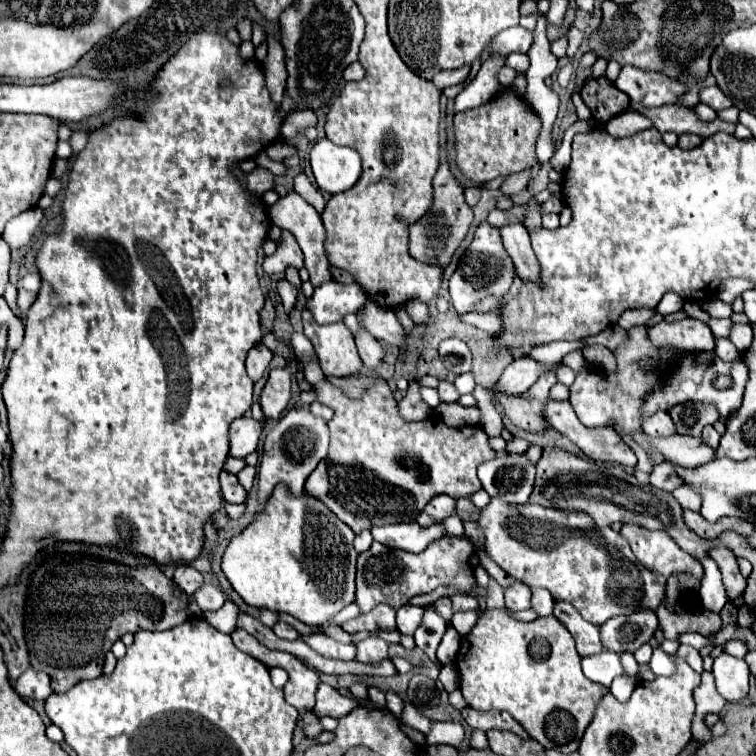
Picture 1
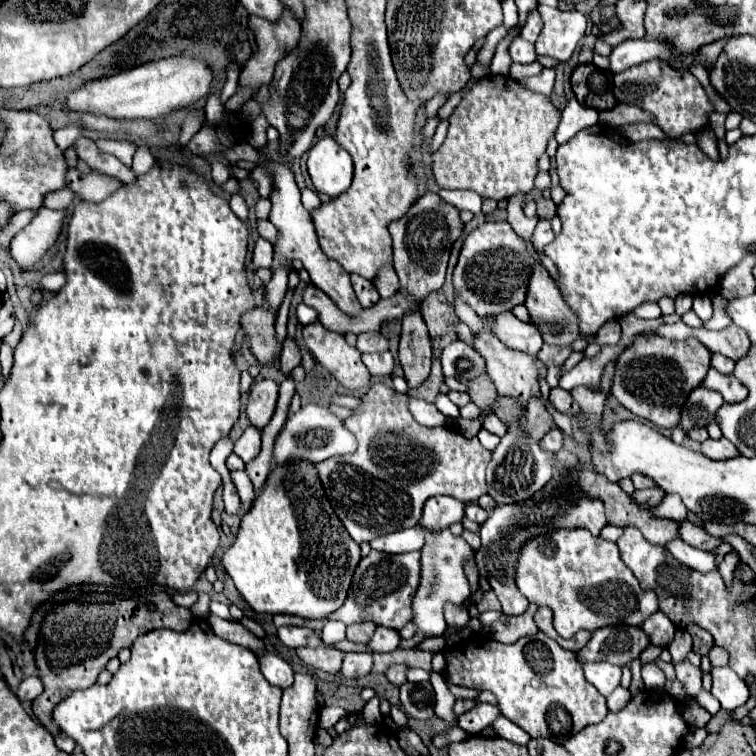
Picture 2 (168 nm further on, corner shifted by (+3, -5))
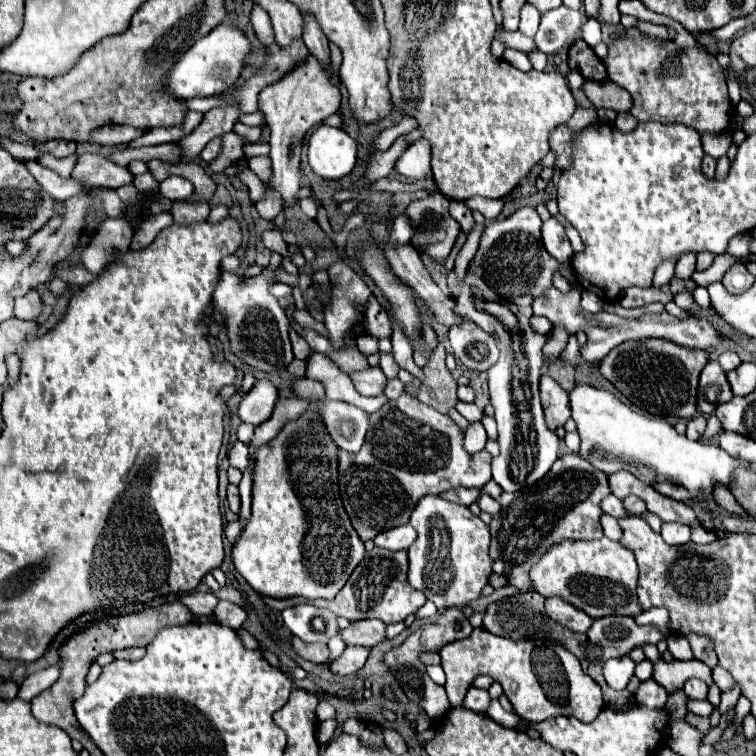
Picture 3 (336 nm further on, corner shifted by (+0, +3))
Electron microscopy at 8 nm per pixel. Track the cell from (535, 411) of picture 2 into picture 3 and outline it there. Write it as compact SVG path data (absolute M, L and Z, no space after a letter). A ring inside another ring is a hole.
M555 326L553 328L553 338L543 346L543 360L553 360L553 358L557 358L561 352L563 352L563 348L565 348L565 344L567 344L567 332L561 328L561 326Z

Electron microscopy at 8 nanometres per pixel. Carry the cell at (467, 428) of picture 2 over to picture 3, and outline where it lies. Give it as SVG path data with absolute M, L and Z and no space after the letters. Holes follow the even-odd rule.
M471 422L465 430L465 450L475 454L479 450L485 448L485 442L487 442L487 434L483 430L483 424L481 422Z

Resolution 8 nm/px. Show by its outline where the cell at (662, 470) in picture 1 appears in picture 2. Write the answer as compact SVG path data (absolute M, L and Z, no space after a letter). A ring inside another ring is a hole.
M652 488L652 490L636 490L636 492L632 494L634 502L636 502L640 508L644 508L644 506L652 506L652 508L654 508L656 504L660 504L662 496L664 496L664 492L660 492L660 488Z

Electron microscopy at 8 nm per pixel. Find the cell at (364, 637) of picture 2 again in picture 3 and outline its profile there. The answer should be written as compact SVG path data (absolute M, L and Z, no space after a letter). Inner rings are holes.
M359 620L351 622L343 630L343 638L349 646L365 646L373 648L385 638L385 624L381 620Z

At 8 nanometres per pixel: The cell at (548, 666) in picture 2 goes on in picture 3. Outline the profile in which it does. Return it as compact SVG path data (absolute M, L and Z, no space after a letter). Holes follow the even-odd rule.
M475 628L471 636L445 644L439 650L439 656L447 674L445 690L451 706L461 706L467 688L481 674L489 674L499 682L515 714L529 722L545 722L555 716L573 716L577 720L591 722L605 704L599 684L581 670L579 660L571 652L555 640L545 640L543 644L529 640L519 642L495 636L485 628Z

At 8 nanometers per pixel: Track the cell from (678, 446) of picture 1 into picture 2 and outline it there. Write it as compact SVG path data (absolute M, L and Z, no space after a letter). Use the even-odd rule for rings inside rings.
M708 438L706 442L702 442L702 452L712 458L712 460L724 460L724 458L736 458L740 456L740 452L736 450L736 446L726 440L726 438L720 438L720 440L712 440Z

